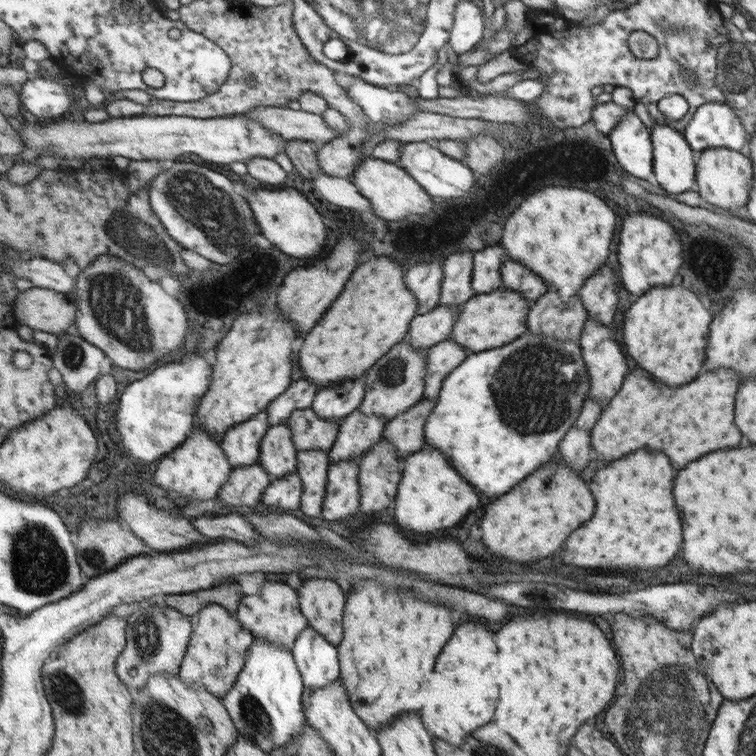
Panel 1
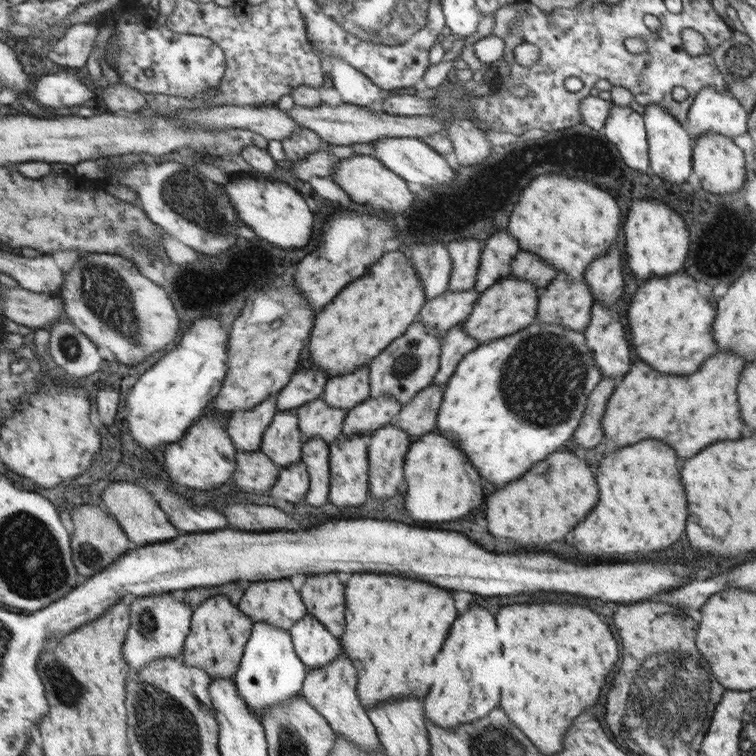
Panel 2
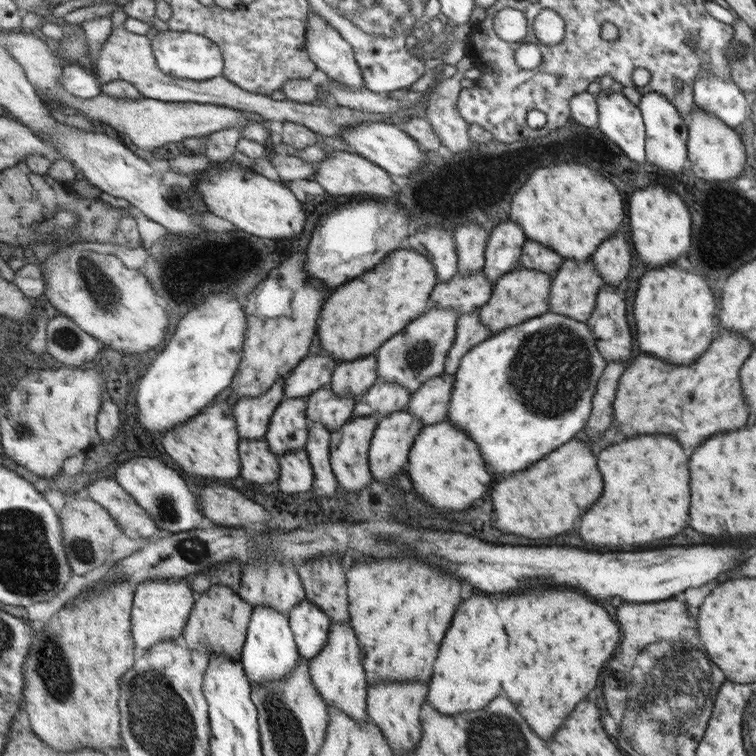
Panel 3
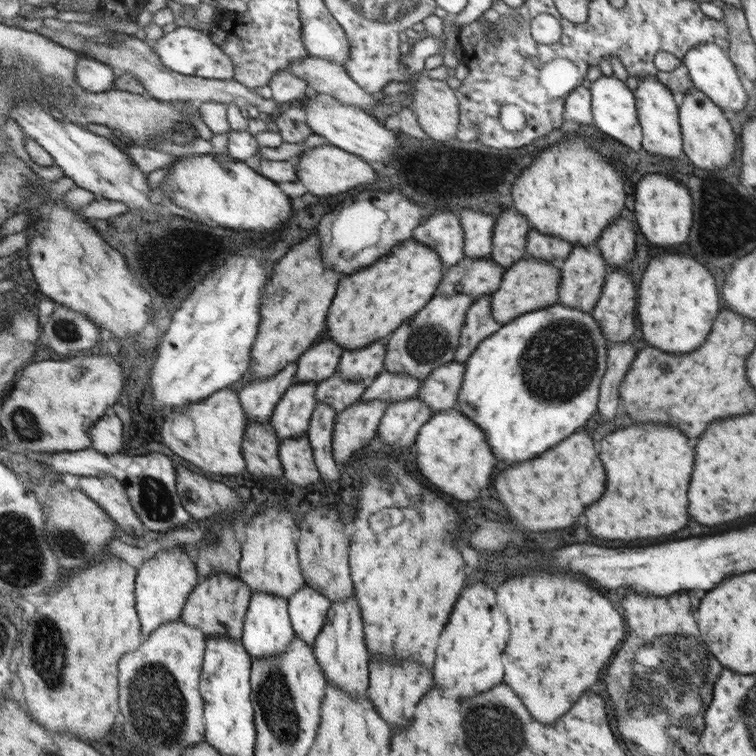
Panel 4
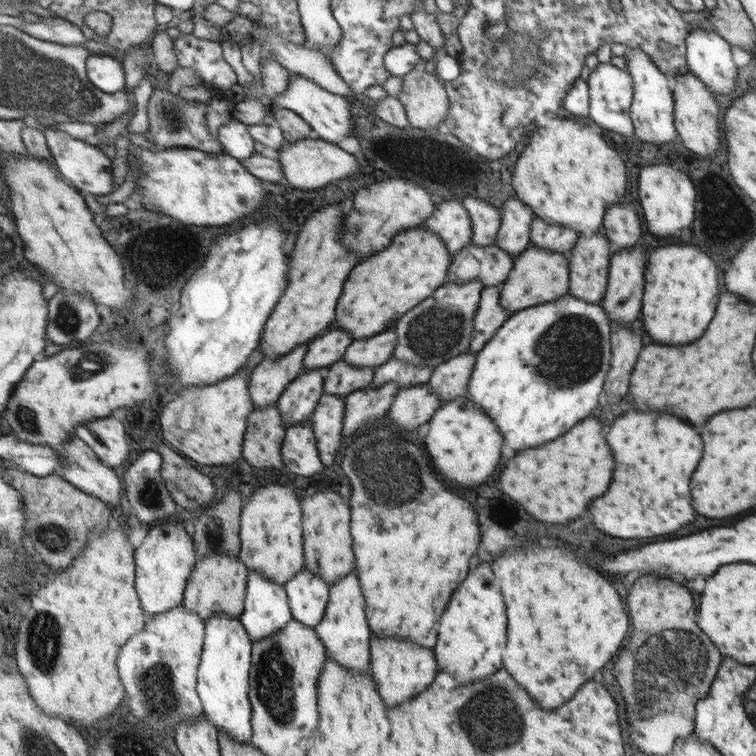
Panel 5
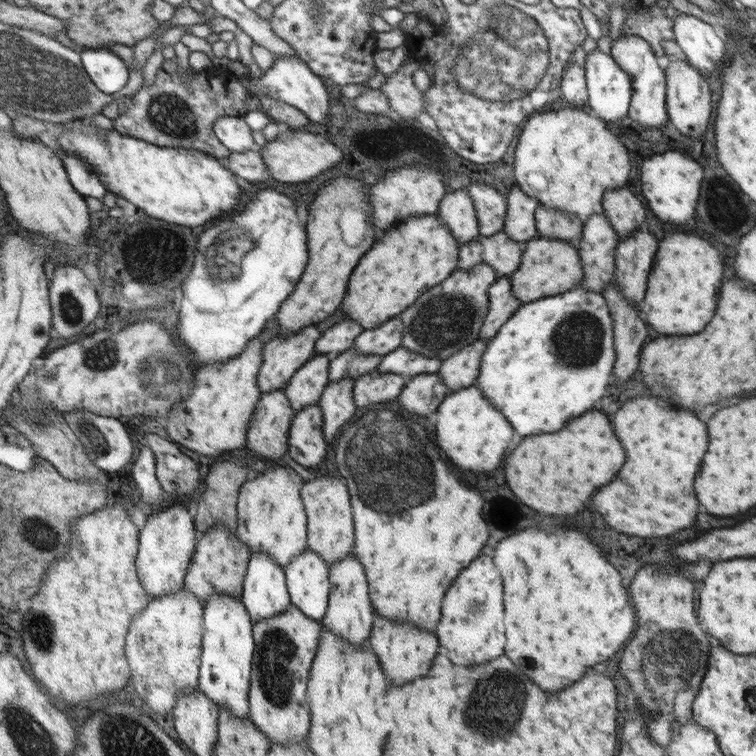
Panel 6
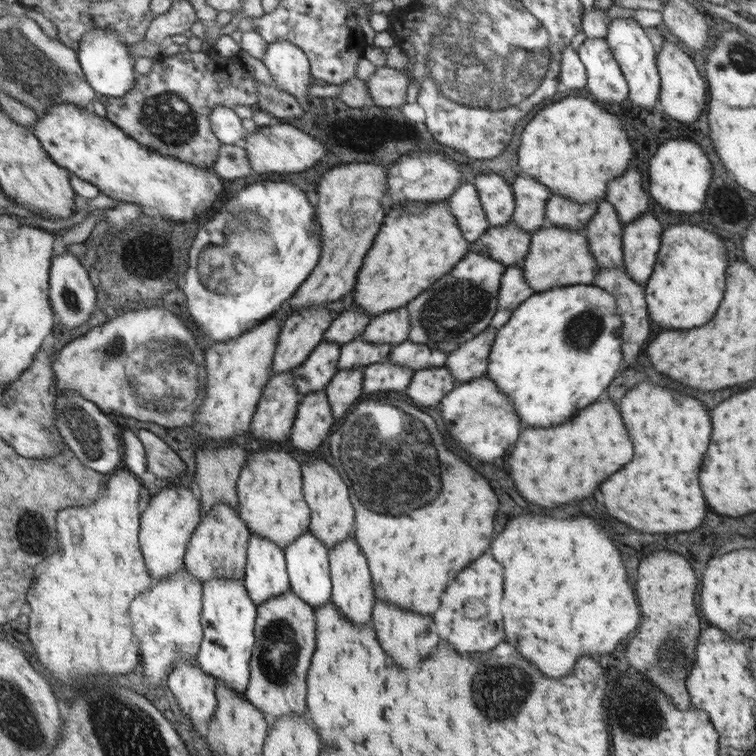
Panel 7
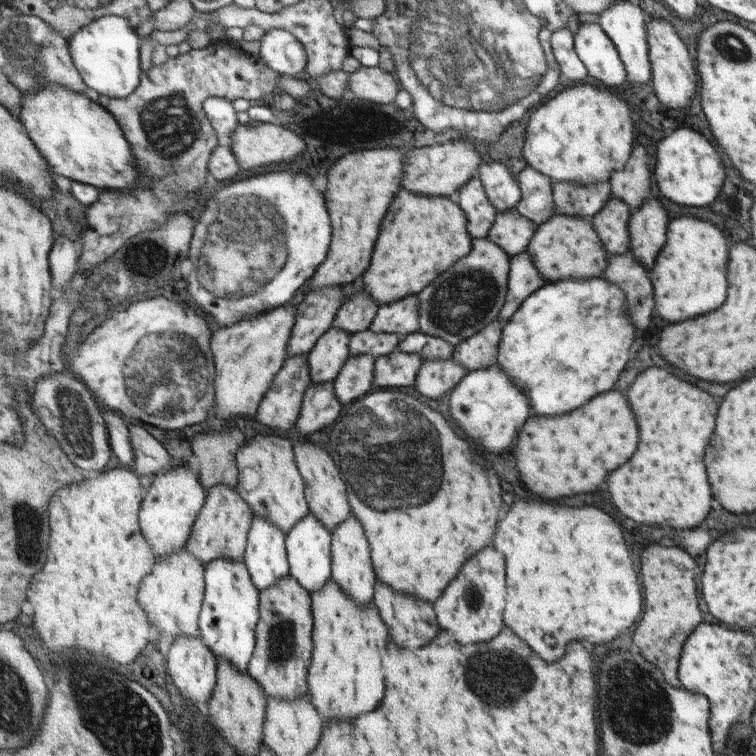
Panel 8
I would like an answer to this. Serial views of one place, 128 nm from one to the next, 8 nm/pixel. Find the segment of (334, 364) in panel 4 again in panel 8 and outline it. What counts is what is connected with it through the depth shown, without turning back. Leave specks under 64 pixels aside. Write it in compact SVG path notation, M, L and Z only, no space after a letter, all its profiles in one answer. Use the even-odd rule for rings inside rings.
M365 292L355 294L352 300L343 304L336 317L335 328L346 333L366 331L372 324L378 310L378 304Z

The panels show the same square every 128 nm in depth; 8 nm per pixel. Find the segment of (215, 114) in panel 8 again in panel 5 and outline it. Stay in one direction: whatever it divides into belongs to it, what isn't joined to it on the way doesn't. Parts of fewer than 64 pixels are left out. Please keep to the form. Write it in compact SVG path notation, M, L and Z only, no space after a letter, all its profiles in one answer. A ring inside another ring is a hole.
M236 117L230 124L222 126L220 141L225 150L239 159L250 158L256 153L256 139L250 125Z

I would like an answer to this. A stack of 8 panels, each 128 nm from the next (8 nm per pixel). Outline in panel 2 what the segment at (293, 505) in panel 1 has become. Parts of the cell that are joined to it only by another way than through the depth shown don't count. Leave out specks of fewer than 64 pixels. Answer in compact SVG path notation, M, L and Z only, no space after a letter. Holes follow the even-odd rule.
M302 460L298 464L286 466L281 469L281 475L271 494L276 498L298 503L305 501L311 489L312 478L308 464Z

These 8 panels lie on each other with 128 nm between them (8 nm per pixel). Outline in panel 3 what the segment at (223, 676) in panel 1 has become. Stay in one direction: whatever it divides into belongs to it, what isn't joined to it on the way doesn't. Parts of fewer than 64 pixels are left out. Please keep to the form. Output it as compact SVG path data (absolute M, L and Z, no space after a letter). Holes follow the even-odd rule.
M218 584L208 592L198 594L192 612L184 636L184 641L192 647L192 650L208 652L211 656L224 654L234 660L243 660L243 652L255 613L255 607L250 602L246 602L232 587Z

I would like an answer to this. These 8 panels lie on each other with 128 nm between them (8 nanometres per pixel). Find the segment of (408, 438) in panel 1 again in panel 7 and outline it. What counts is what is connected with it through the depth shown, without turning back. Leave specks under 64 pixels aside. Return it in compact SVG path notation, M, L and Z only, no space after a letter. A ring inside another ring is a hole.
M489 326L478 337L464 342L458 349L448 354L445 366L452 372L458 384L480 378L488 369L490 351L496 334L497 330Z

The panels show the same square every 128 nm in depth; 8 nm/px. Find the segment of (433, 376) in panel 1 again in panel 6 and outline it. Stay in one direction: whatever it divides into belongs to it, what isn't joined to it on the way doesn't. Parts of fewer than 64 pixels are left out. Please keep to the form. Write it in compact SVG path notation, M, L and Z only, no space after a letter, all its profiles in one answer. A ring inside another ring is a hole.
M500 277L490 287L491 304L488 314L484 317L479 340L489 341L494 338L501 326L518 310L520 300L511 294L512 282L508 277Z

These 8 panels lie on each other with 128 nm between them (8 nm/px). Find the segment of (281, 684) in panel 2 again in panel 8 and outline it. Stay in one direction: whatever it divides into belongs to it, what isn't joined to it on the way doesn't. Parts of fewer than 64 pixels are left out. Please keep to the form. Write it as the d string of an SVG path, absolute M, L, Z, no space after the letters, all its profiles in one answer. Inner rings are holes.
M255 516L246 562L252 580L263 592L291 576L291 559L287 550L288 534L274 522Z

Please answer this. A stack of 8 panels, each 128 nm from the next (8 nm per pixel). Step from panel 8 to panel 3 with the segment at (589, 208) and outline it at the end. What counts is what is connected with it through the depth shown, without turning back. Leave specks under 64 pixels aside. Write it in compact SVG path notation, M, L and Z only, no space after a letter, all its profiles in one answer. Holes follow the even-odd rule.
M527 240L523 246L519 267L536 270L552 277L552 274L556 273L563 262L561 256L558 256L554 250L550 250L548 246Z

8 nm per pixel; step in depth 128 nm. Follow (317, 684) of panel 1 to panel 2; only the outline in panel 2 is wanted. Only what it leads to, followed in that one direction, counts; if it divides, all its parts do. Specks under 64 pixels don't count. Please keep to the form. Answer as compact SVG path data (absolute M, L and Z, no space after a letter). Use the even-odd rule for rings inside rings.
M314 614L298 622L292 628L295 645L300 658L306 662L310 672L330 666L342 654L342 640Z

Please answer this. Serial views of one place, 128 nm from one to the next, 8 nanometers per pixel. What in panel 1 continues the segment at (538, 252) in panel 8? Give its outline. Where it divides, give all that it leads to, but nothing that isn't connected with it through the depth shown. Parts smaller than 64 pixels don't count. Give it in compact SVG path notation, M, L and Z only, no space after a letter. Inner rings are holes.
M504 286L487 294L476 294L461 306L449 339L470 353L484 352L509 344L527 332L527 318L531 312L531 305L532 303L518 292Z

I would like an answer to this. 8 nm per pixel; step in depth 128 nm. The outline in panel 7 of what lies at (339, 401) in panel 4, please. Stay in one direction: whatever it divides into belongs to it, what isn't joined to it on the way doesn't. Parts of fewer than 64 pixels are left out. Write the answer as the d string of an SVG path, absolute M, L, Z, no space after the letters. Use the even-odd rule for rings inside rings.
M356 338L346 344L340 357L340 369L354 368L354 366L368 366L385 360L394 346L392 344L374 344Z

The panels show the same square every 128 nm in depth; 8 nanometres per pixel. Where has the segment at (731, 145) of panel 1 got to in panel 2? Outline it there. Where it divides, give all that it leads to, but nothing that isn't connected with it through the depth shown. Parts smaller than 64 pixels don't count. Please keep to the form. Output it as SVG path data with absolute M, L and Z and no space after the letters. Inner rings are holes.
M704 88L690 108L688 128L694 138L700 134L722 134L726 138L736 138L747 131L748 117L746 108L730 92Z

